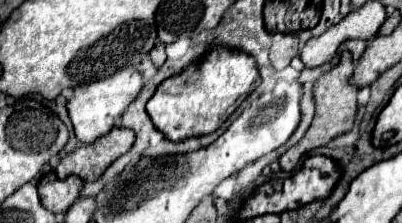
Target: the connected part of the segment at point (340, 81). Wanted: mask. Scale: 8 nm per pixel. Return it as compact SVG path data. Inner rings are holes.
M342 51L338 65L332 67L328 73L322 73L322 75L316 79L316 83L314 83L314 87L312 87L312 91L314 91L314 103L316 103L316 113L314 113L312 125L308 127L306 135L304 135L294 147L290 147L290 149L280 157L280 167L282 167L284 171L292 171L292 169L298 165L298 161L300 161L308 151L312 151L312 149L316 149L316 147L322 147L322 145L326 145L328 141L332 141L334 137L338 137L338 135L342 135L342 133L346 133L346 131L352 129L352 125L354 125L354 115L356 115L356 107L358 107L358 103L356 103L356 93L358 93L358 89L350 83L352 71L354 71L352 55L350 55L348 51Z

